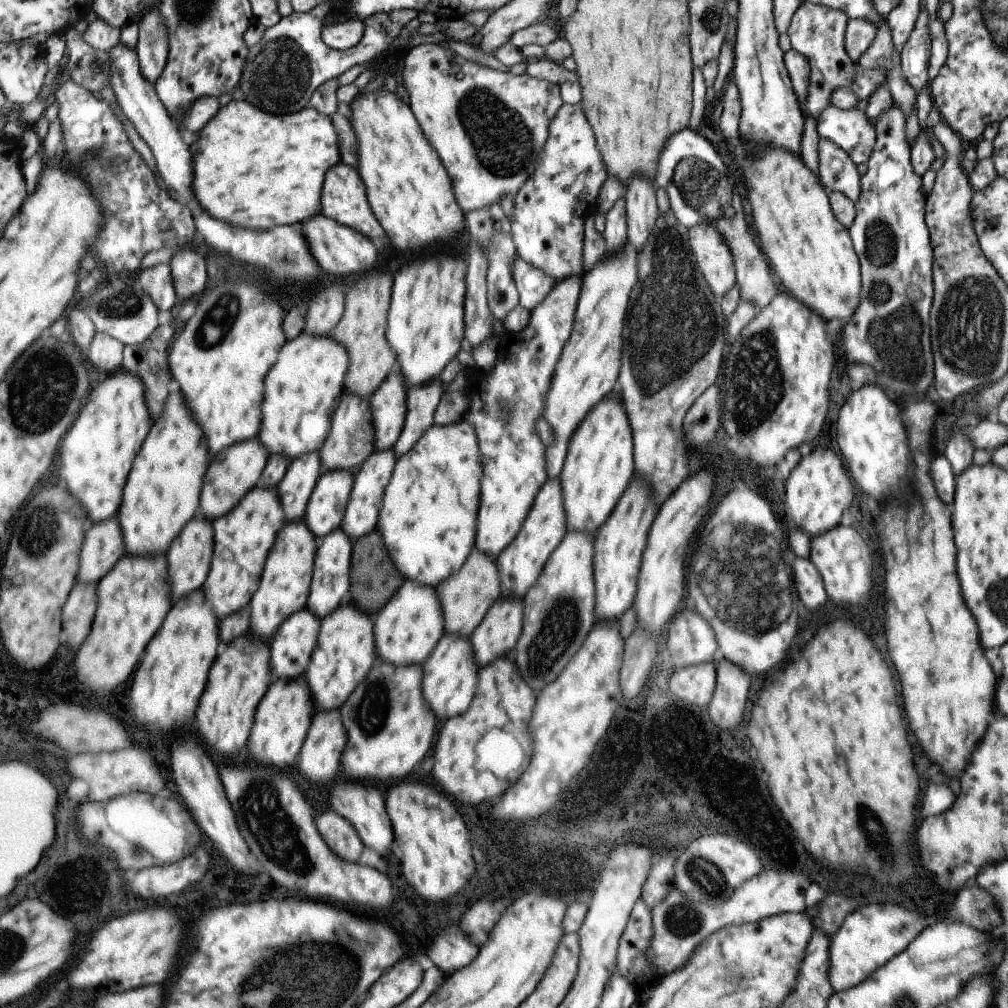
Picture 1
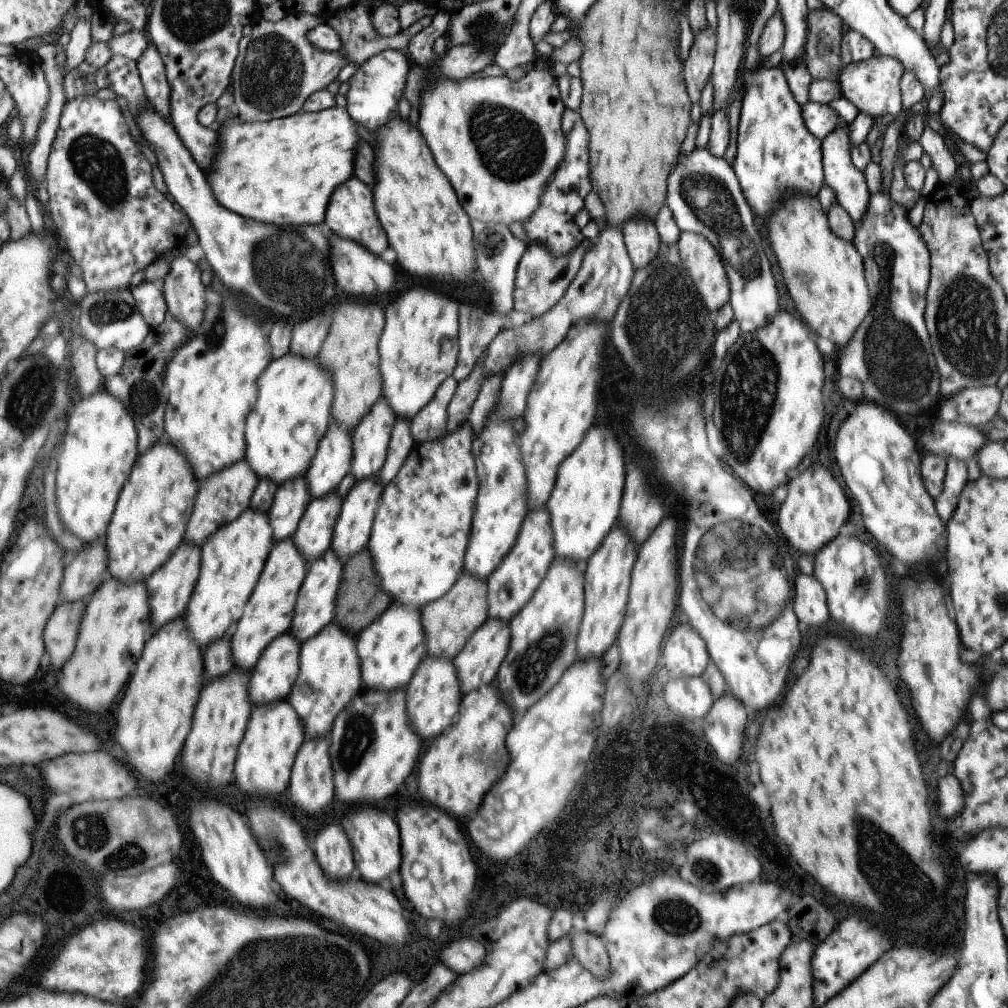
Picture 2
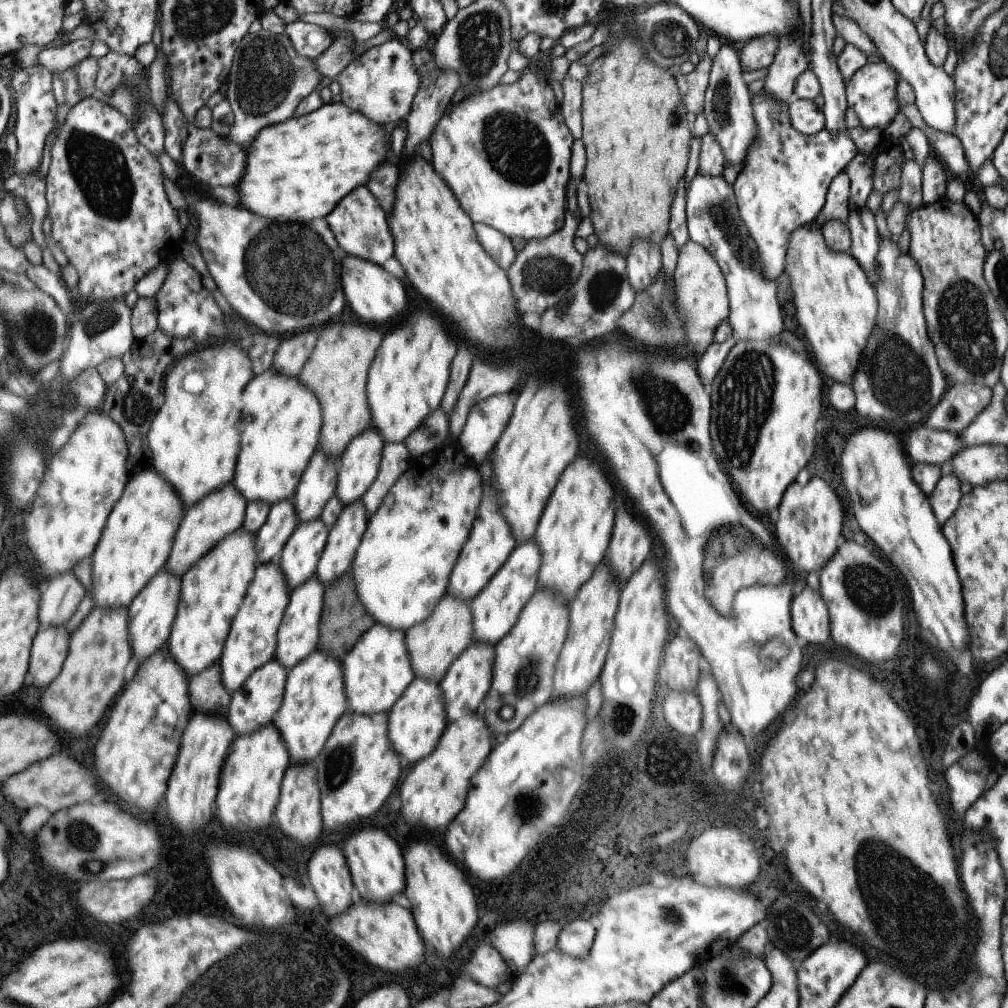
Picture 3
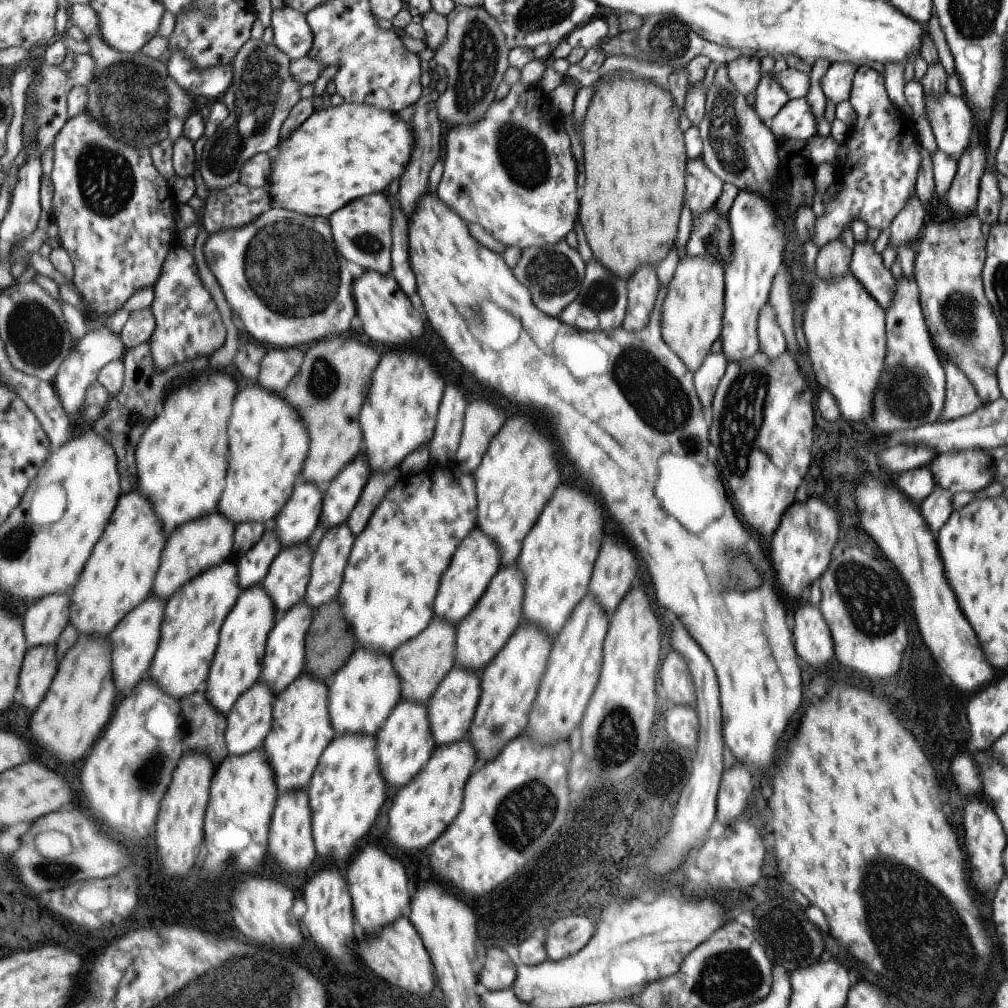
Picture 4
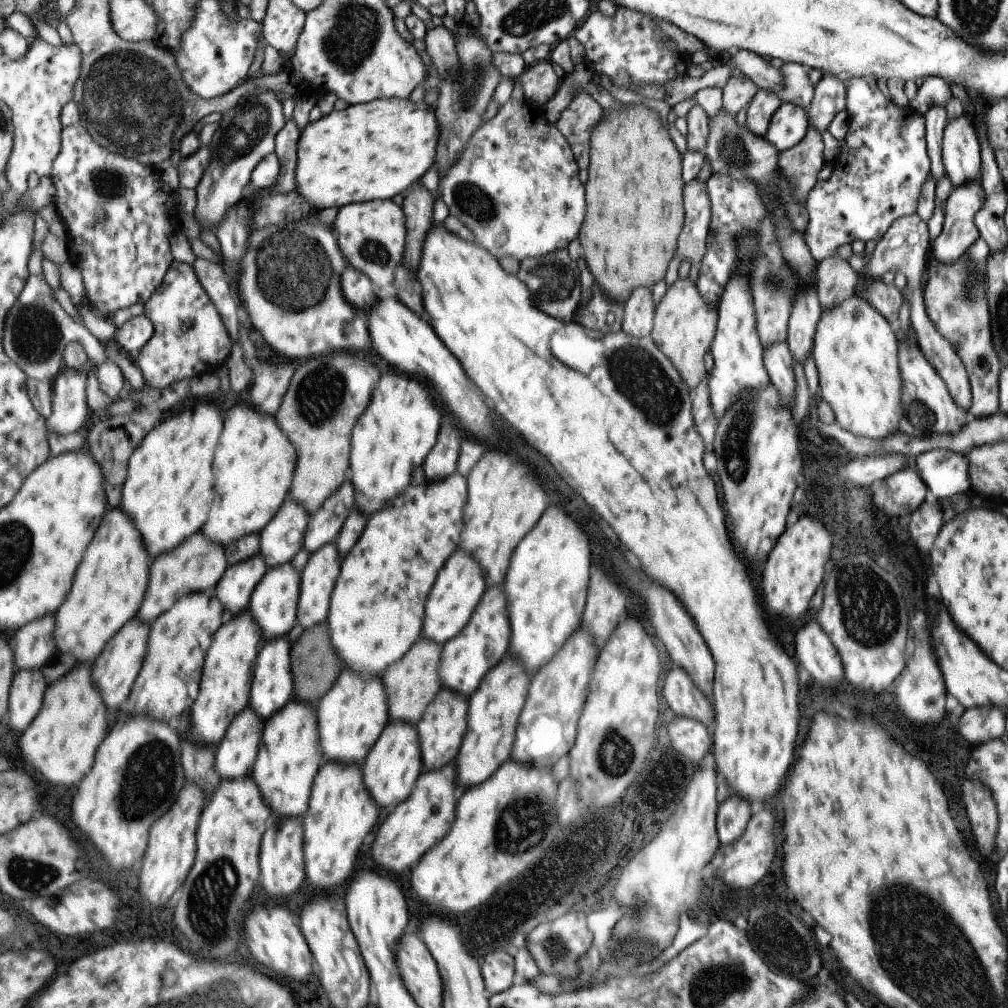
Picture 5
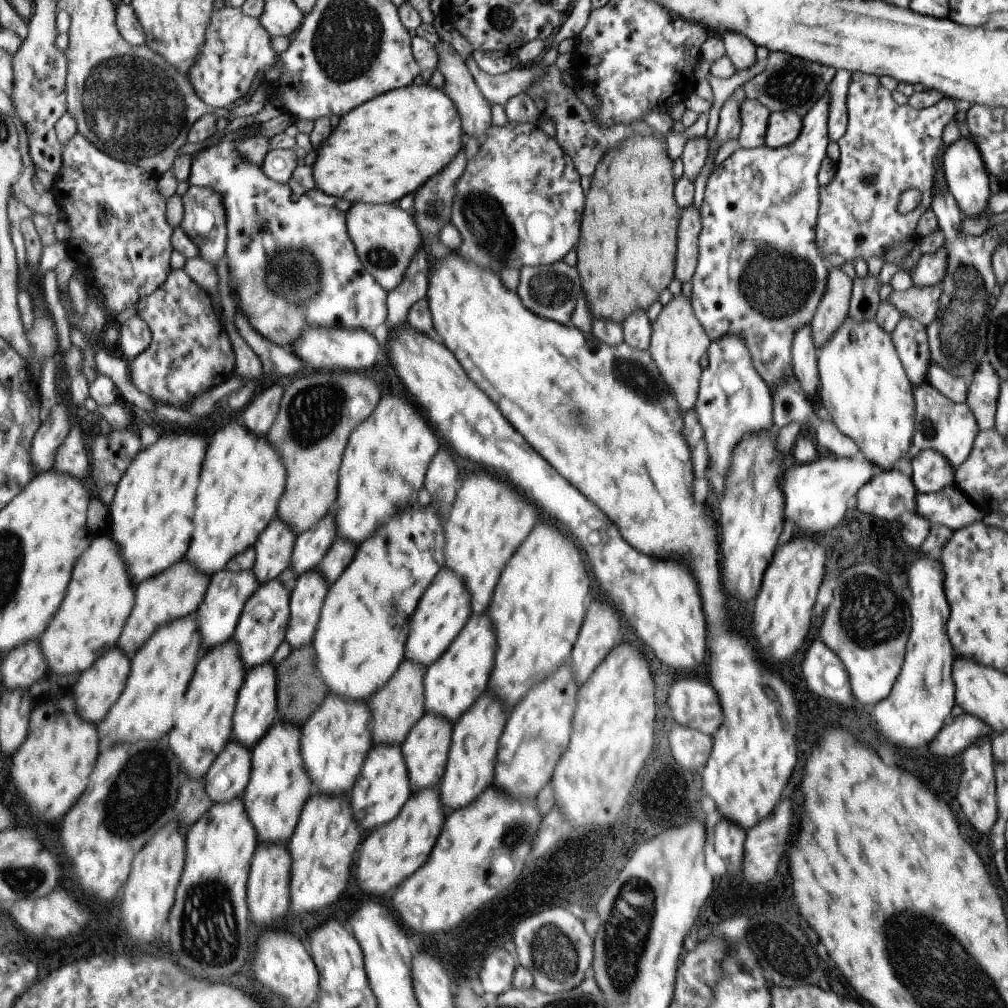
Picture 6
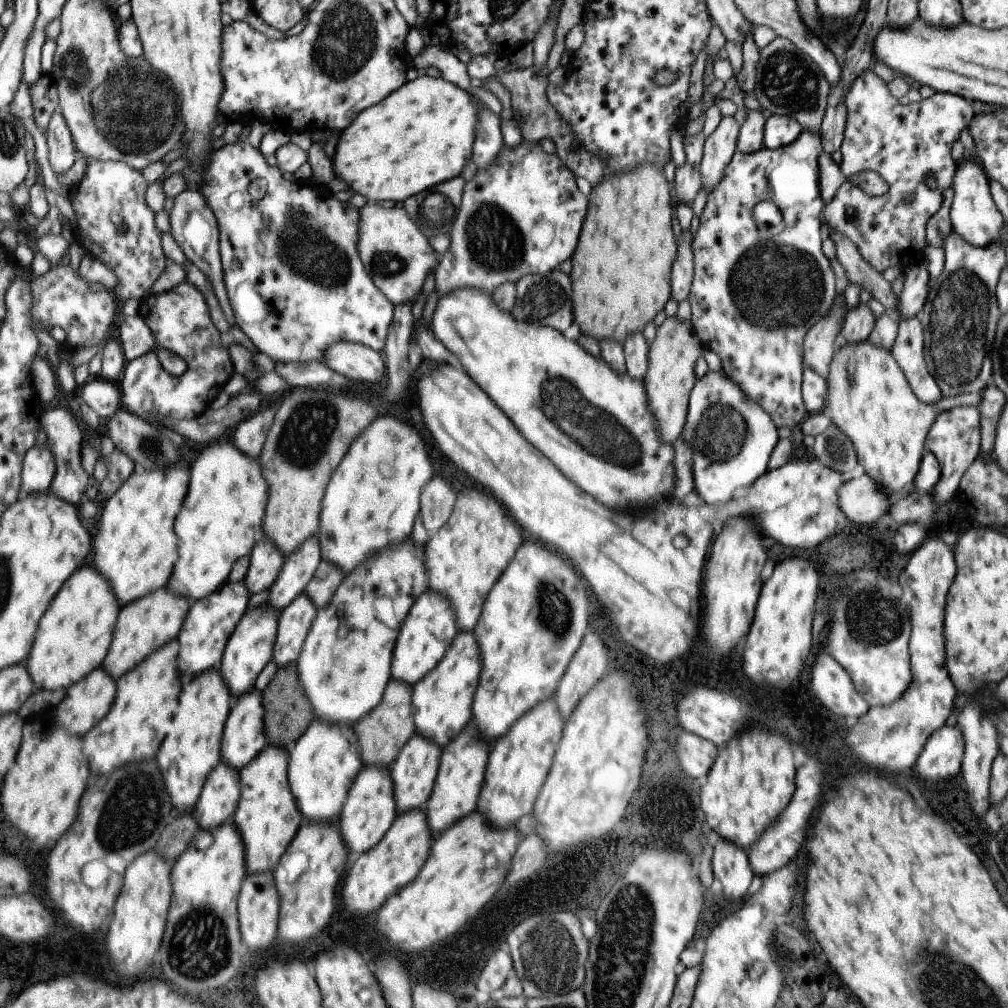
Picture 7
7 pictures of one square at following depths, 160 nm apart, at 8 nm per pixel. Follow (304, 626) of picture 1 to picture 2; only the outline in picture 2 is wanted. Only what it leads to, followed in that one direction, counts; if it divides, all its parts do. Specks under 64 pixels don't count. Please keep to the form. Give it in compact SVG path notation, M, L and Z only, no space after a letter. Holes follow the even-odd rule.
M291 630L269 644L253 670L250 695L254 706L288 700L300 673L301 648L302 644L298 644L298 638L291 633Z

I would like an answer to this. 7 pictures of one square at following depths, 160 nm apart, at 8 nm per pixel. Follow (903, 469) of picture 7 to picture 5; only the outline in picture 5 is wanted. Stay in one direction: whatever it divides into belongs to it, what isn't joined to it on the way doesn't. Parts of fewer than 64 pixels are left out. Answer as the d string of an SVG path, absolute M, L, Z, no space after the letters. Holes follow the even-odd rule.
M859 294L823 310L815 326L811 358L819 374L817 398L829 404L834 423L861 436L885 438L899 431L901 378L897 361L898 344L885 318Z

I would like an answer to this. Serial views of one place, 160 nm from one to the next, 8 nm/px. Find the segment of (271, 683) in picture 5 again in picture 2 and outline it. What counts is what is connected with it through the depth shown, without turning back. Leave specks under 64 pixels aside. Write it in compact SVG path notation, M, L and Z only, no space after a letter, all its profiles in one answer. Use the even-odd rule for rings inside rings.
M331 548L322 557L310 562L309 572L298 596L295 618L291 628L291 633L298 638L298 644L303 644L307 639L317 636L334 621L344 566L345 561L341 560Z

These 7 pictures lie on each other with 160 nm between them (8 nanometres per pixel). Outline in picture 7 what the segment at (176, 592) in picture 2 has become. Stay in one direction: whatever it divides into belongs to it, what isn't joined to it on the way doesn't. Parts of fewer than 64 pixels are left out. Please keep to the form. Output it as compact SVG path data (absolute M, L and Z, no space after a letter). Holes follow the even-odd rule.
M99 668L99 670L95 670L95 674L89 673L89 676L83 678L77 686L69 688L67 698L59 706L59 720L73 734L87 734L107 716L107 712L114 705L115 696L117 696L117 682L111 678L111 674L107 674L103 668Z

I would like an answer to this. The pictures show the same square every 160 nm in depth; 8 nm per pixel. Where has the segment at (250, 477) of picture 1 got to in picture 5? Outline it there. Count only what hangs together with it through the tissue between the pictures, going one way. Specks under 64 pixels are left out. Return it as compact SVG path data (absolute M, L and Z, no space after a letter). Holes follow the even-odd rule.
M203 532L193 534L193 538L187 538L187 542L179 544L175 550L153 561L149 582L151 590L147 588L147 596L139 610L139 618L141 620L147 618L147 622L155 622L171 606L175 606L181 600L181 596L191 592L203 592L217 586L228 567L225 548L221 544L209 540Z

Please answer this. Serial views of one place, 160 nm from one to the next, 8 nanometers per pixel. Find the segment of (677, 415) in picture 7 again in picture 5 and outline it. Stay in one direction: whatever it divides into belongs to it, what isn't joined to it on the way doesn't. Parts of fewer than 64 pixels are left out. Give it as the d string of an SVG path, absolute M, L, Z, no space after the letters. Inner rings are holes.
M676 278L667 288L665 295L654 308L651 338L663 356L677 370L681 382L687 386L689 393L697 388L706 376L703 356L709 351L717 321L717 312L713 310L695 290L694 282L689 278Z

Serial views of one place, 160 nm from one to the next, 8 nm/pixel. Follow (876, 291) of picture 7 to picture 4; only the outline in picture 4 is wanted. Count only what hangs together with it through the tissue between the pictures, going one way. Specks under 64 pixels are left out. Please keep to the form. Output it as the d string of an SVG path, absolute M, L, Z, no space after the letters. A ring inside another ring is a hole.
M971 213L965 217L950 218L945 222L922 225L909 246L914 253L912 276L918 287L918 300L925 327L934 348L945 356L971 382L983 404L1000 398L996 382L996 367L1005 352L999 324L982 288L981 272L985 259L986 239L981 234L980 221Z

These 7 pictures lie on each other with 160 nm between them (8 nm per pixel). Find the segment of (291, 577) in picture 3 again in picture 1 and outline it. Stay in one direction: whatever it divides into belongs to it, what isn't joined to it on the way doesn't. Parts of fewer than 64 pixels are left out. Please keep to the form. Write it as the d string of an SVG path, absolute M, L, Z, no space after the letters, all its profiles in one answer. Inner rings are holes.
M345 469L325 471L320 476L304 516L320 541L342 526L355 484L356 477Z

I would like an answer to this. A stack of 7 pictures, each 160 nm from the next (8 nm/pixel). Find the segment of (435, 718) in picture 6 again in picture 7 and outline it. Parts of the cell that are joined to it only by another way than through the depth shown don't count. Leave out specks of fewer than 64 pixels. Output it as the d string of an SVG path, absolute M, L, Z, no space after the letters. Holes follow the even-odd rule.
M415 733L402 748L400 757L391 766L399 812L428 807L441 768L442 750L439 743L419 733Z

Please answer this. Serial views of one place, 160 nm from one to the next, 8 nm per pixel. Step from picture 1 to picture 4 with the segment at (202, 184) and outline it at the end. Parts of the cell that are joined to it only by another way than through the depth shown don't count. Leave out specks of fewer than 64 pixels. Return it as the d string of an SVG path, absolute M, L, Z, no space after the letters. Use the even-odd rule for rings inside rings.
M343 102L340 105L328 106L320 111L315 111L289 138L283 139L272 153L272 172L270 175L270 183L268 192L272 197L272 207L279 209L288 209L289 211L306 215L309 217L330 217L335 212L343 209L347 204L367 196L367 194L387 193L389 182L397 178L399 174L403 174L411 161L414 153L414 129L411 121L403 122L397 114L392 111L374 107L373 105L357 105L355 103Z

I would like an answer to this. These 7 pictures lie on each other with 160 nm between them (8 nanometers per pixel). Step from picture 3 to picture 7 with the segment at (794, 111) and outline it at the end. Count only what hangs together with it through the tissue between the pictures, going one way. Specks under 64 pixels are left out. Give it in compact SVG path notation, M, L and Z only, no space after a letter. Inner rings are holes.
M769 115L765 118L762 146L776 149L793 142L802 131L796 120L783 115Z

